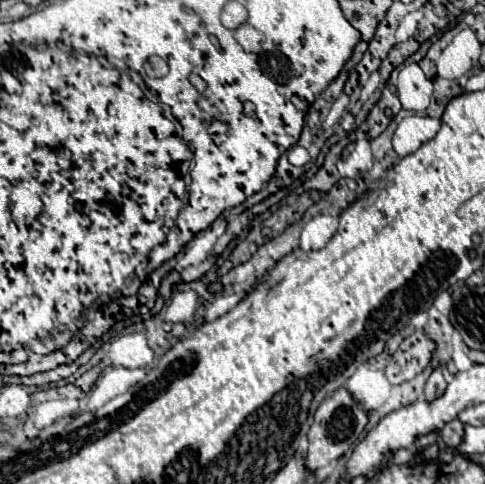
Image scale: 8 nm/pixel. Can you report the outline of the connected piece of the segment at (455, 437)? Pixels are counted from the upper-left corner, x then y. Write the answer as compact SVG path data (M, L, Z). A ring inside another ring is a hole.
M453 420L453 422L445 424L445 428L441 430L441 438L447 446L457 446L461 436L463 436L463 424L459 420Z

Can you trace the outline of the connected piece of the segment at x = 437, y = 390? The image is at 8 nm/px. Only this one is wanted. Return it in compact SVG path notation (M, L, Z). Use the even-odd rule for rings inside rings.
M437 366L437 368L431 372L431 376L429 376L427 384L425 384L425 398L427 398L427 400L429 400L429 398L437 398L437 394L441 394L441 390L445 390L445 386L447 386L447 382L445 382L445 378L443 378L443 368Z

